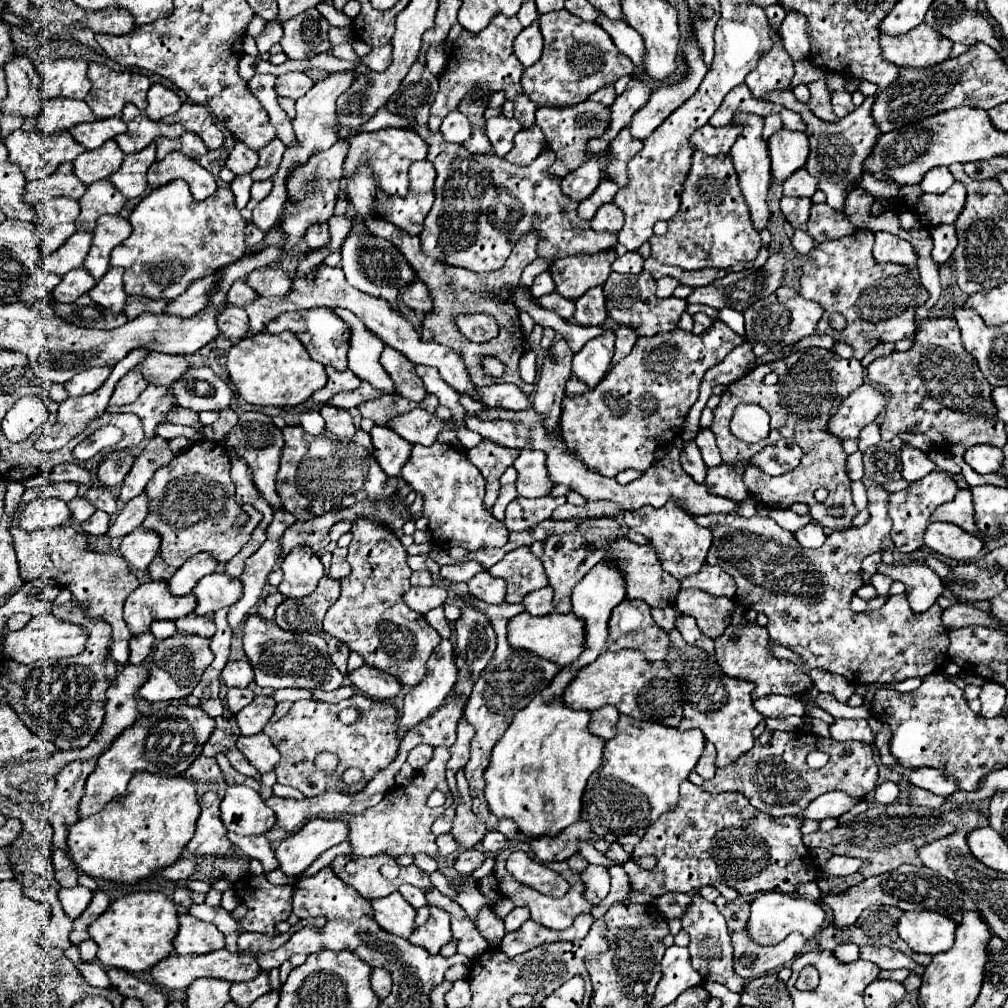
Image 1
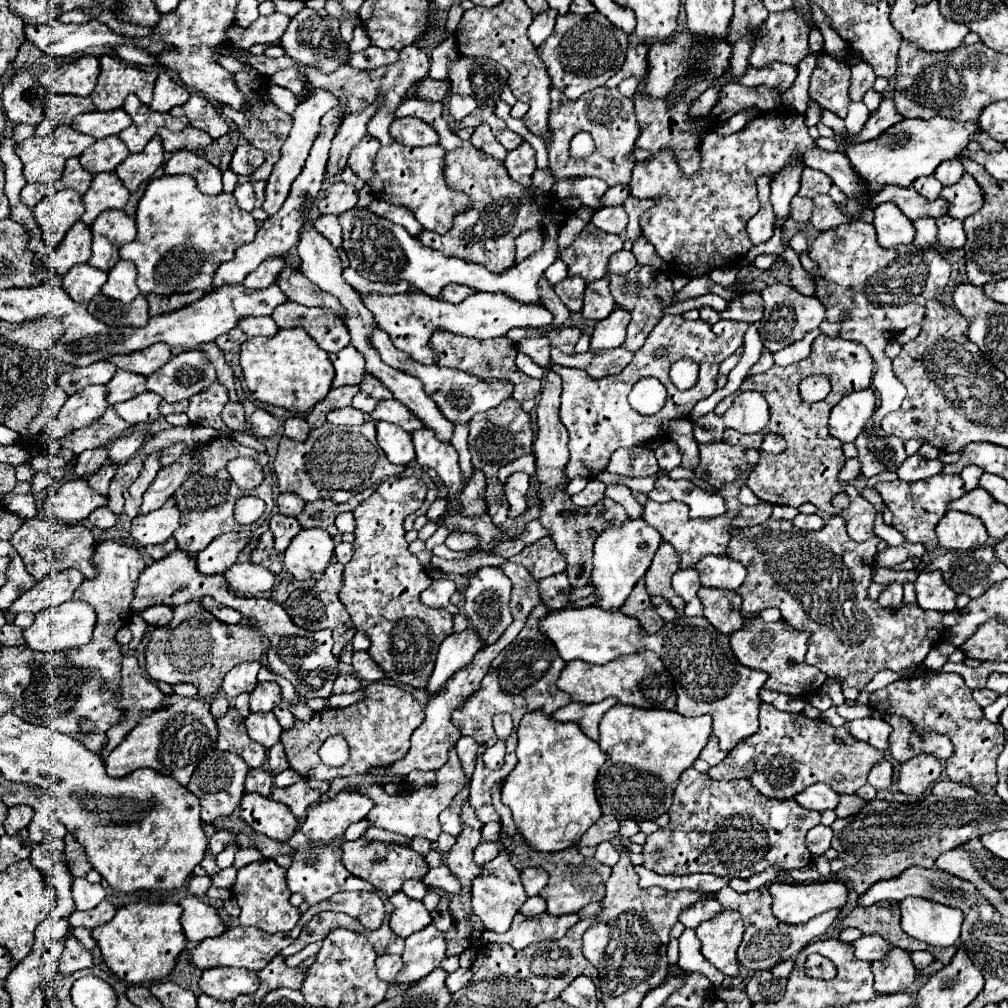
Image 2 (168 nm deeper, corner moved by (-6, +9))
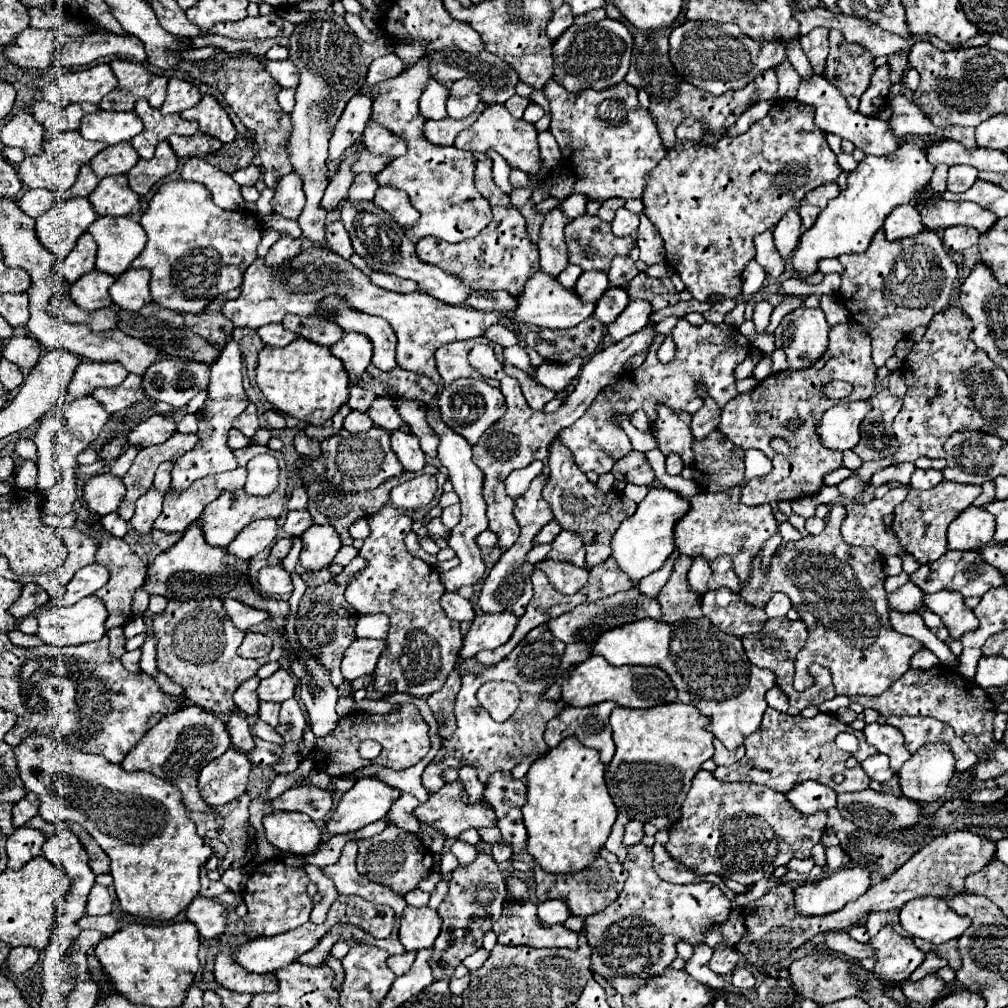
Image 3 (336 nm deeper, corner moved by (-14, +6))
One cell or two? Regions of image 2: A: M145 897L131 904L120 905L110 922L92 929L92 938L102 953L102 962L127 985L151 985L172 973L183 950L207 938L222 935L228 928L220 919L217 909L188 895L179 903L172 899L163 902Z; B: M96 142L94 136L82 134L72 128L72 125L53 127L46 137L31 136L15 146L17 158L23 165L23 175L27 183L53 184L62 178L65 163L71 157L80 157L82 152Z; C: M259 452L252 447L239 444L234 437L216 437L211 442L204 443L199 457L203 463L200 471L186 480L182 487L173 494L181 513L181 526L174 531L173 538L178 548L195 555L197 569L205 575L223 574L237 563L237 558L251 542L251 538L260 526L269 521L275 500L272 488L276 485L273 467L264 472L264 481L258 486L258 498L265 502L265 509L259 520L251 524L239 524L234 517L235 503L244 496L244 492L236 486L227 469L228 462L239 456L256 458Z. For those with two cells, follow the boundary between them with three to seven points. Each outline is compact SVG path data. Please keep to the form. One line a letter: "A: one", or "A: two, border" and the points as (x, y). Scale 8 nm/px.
A: two, border (179, 903), (178, 905), (182, 909), (179, 919), (188, 944)
B: one
C: two, border (253, 532), (248, 530), (232, 530), (221, 533), (195, 555)

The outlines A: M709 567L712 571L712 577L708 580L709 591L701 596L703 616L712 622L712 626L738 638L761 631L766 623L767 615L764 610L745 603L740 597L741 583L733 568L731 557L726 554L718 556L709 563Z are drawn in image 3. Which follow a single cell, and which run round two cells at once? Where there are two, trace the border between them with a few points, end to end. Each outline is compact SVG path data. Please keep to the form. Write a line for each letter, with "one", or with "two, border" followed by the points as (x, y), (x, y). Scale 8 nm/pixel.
A: two, border (709, 590), (724, 586), (738, 593)

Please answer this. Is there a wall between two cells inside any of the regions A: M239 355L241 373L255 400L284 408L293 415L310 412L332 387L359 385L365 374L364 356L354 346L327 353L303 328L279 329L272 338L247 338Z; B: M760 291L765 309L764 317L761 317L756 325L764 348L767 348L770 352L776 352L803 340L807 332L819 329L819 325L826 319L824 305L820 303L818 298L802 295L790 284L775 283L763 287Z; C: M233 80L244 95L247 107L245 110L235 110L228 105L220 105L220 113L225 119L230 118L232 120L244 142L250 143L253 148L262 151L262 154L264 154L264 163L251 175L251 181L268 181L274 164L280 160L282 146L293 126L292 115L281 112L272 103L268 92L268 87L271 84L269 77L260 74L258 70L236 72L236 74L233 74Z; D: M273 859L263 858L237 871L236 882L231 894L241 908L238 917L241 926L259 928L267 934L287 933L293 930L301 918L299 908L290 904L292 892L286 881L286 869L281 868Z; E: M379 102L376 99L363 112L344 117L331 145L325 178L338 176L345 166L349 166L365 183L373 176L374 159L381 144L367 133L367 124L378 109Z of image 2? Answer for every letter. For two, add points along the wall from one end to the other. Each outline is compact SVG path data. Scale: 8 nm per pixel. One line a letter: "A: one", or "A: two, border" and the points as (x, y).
A: two, border (329, 353), (328, 356), (334, 368), (334, 375), (331, 381), (333, 386)
B: one
C: one
D: one
E: two, border (367, 133), (350, 150), (346, 160), (347, 165)

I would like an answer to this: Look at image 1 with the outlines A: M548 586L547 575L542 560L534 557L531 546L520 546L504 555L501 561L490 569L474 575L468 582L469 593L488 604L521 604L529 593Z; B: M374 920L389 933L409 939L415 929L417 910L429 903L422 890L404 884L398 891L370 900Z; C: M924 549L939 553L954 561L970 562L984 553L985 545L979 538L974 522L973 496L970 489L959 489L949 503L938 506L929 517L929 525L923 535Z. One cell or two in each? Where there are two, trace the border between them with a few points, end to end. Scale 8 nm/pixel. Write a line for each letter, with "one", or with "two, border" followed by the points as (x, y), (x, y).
A: two, border (487, 569), (492, 576), (499, 577), (505, 583), (504, 601)
B: two, border (398, 890), (406, 900), (416, 910)
C: two, border (929, 523), (946, 521), (956, 524), (978, 536)

